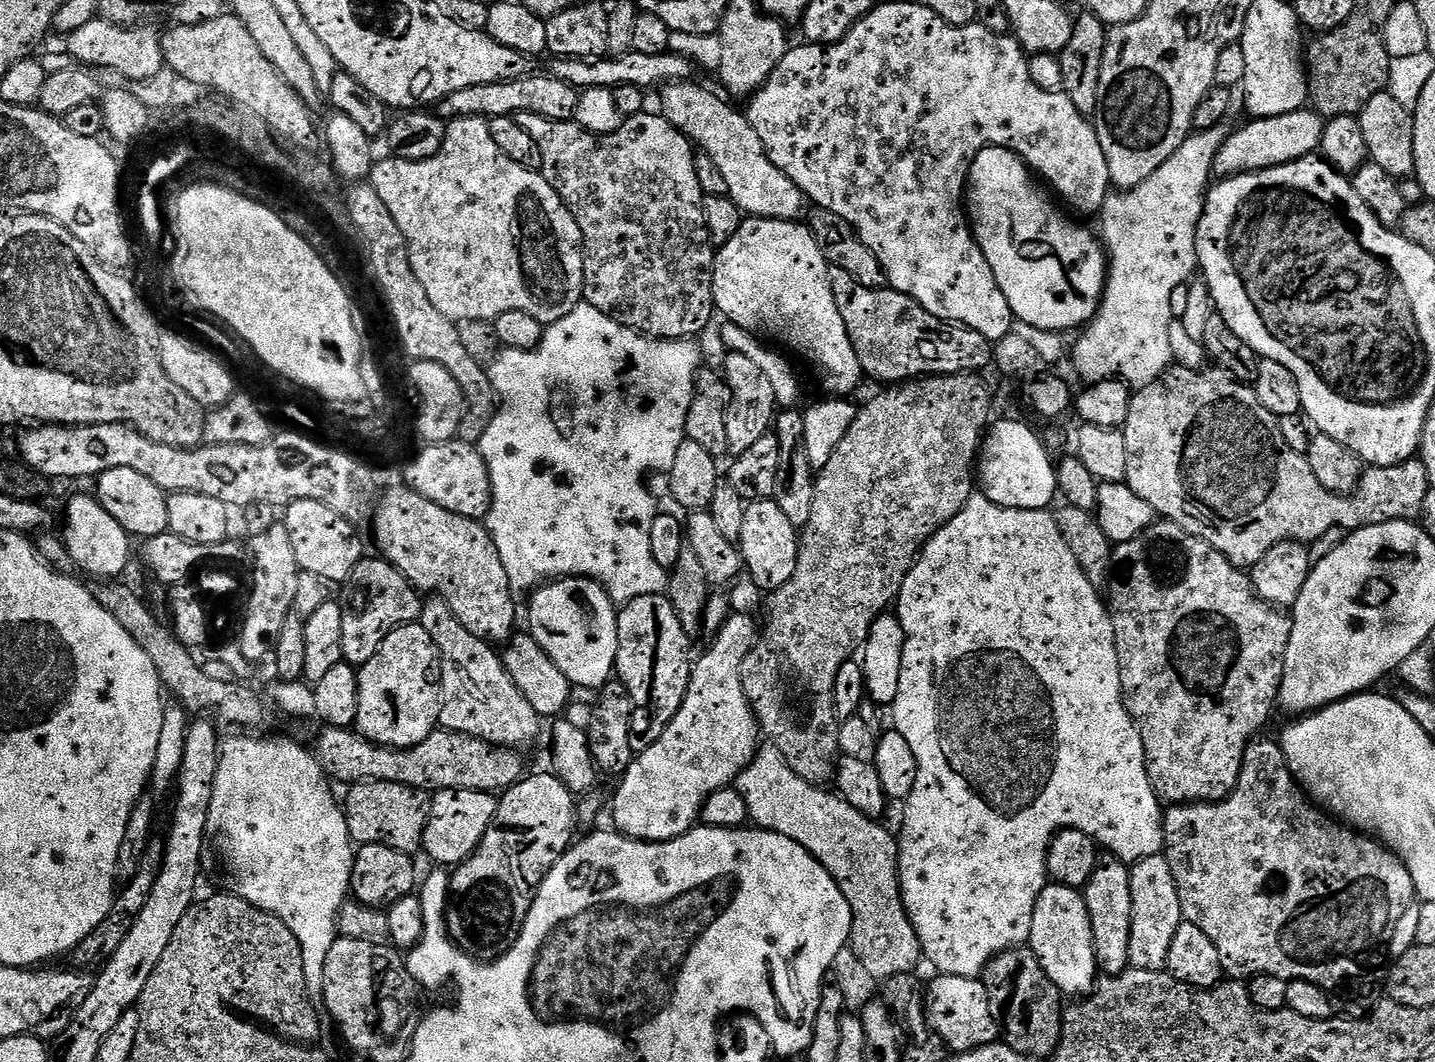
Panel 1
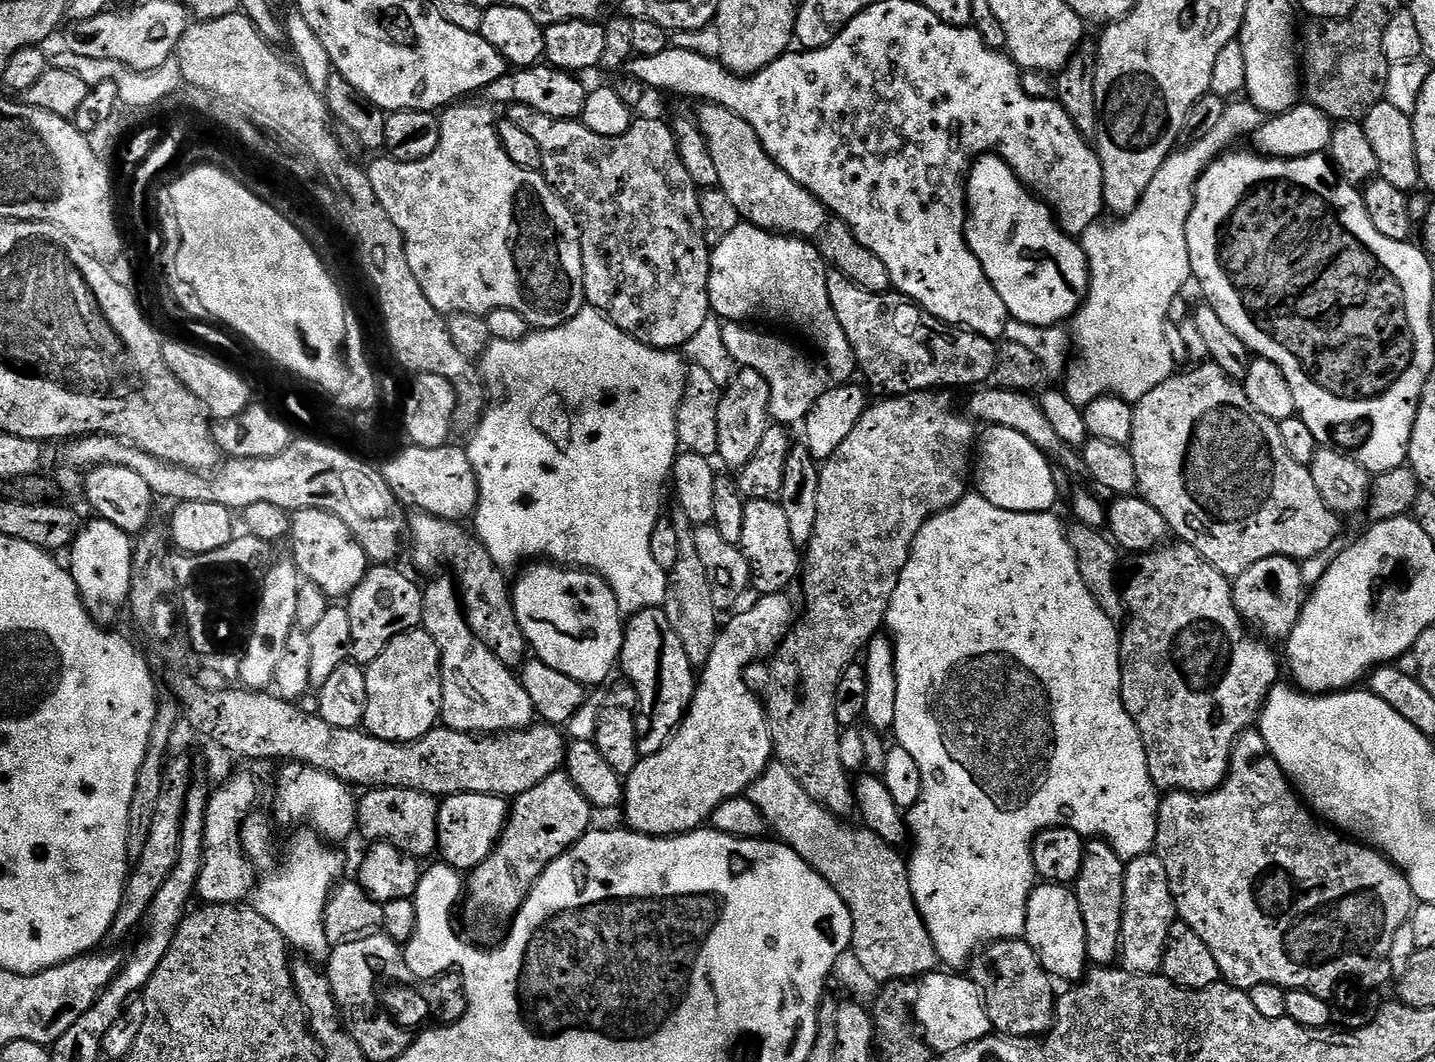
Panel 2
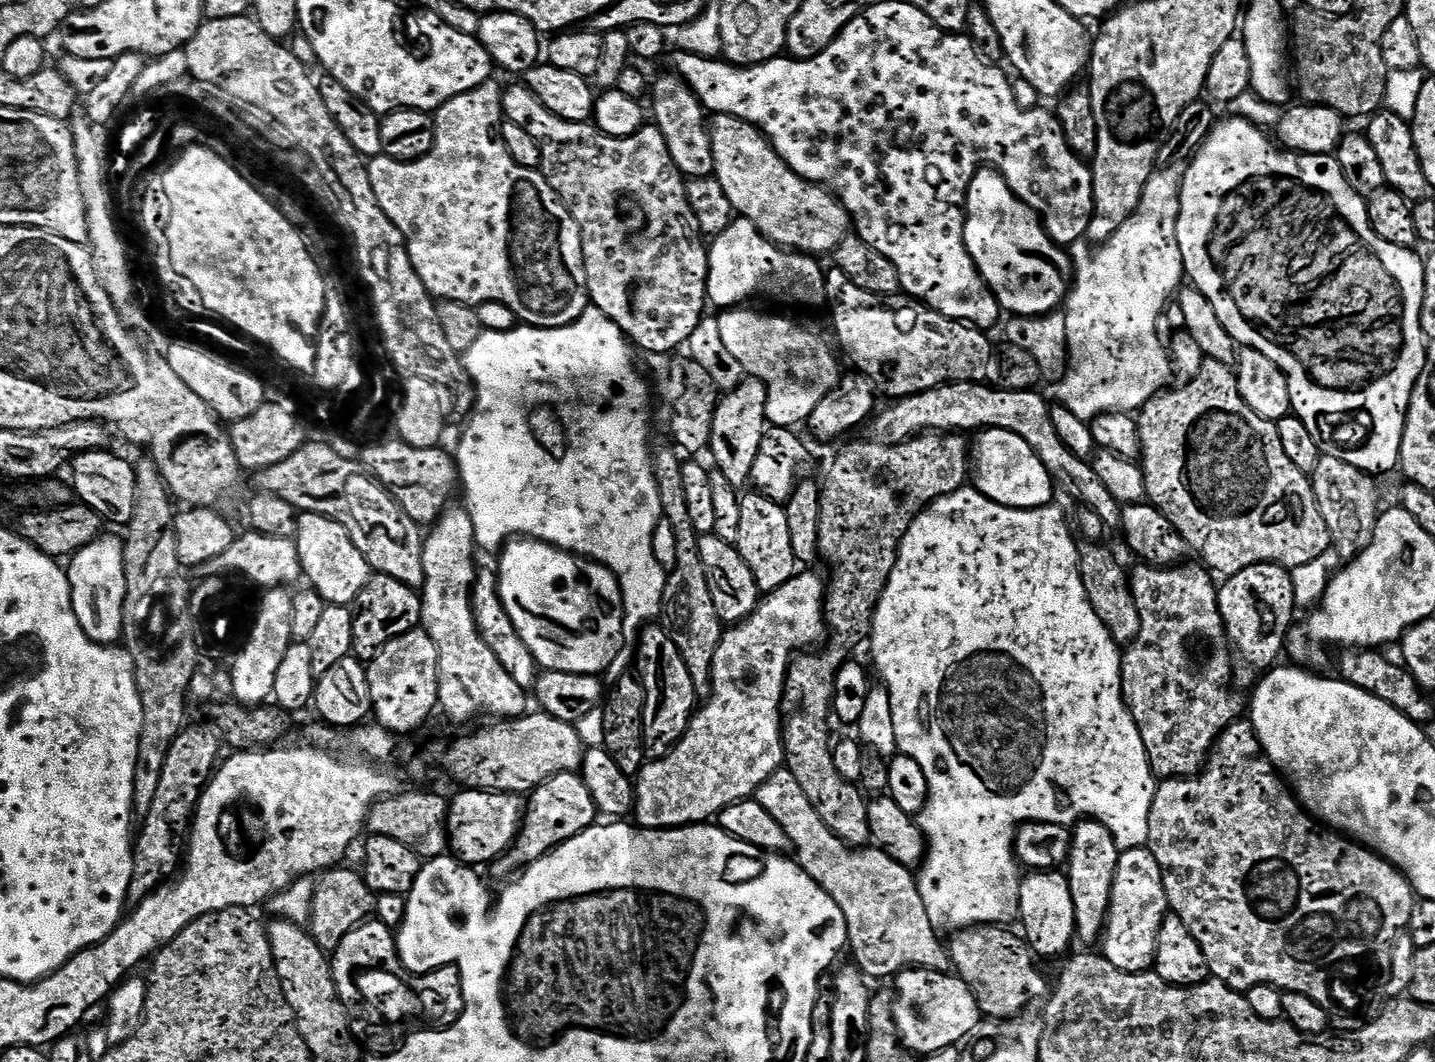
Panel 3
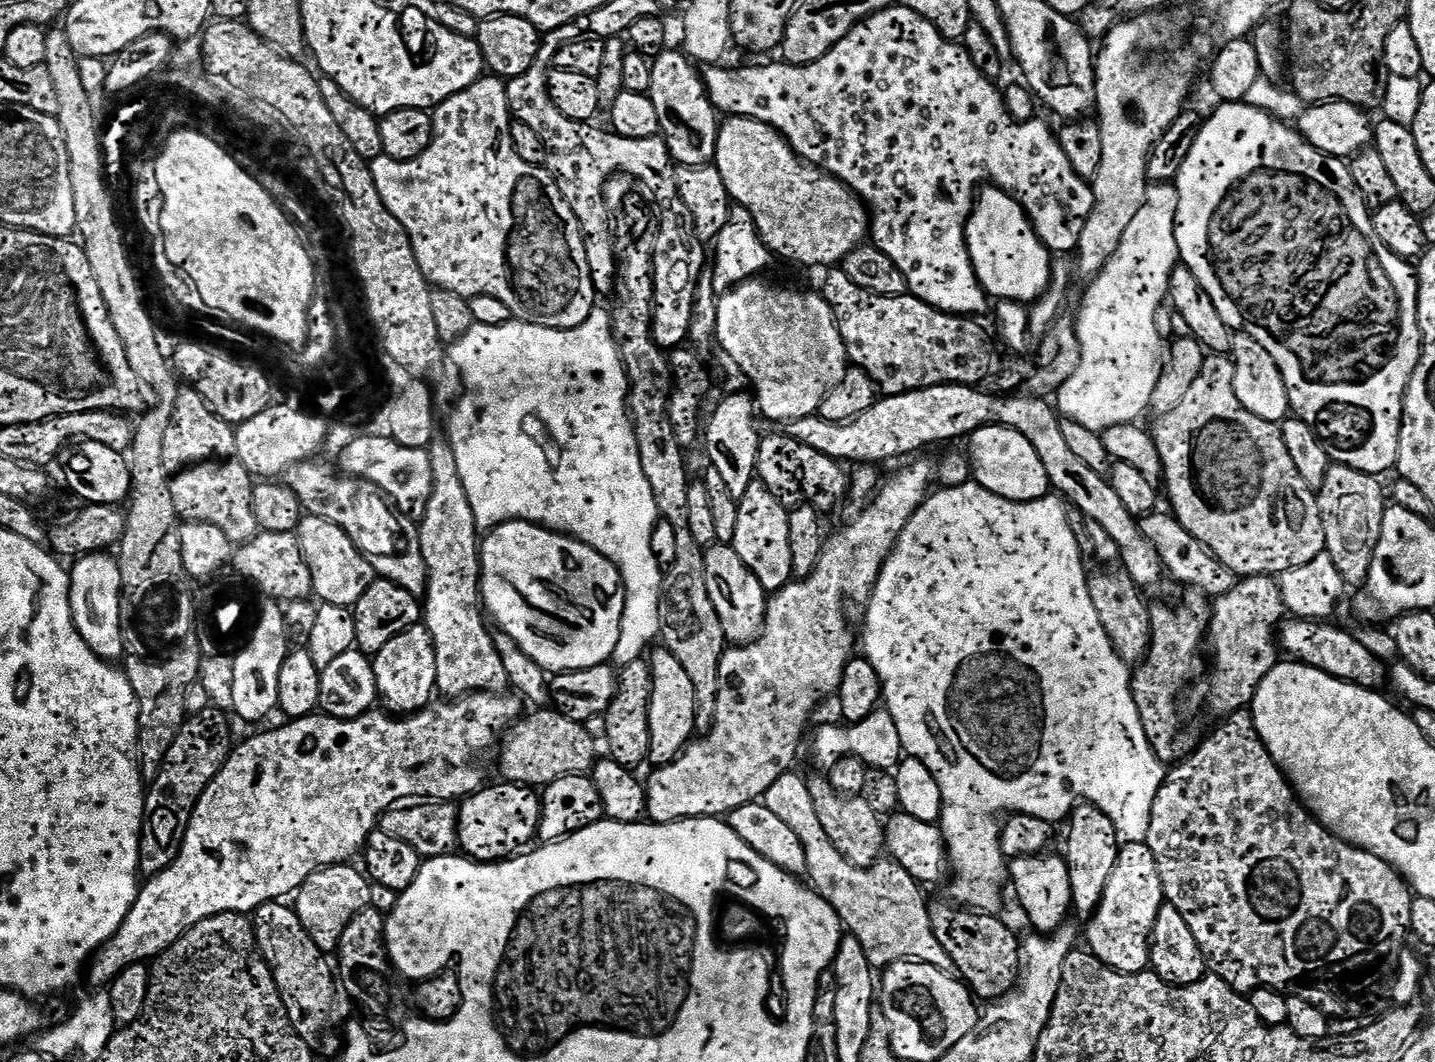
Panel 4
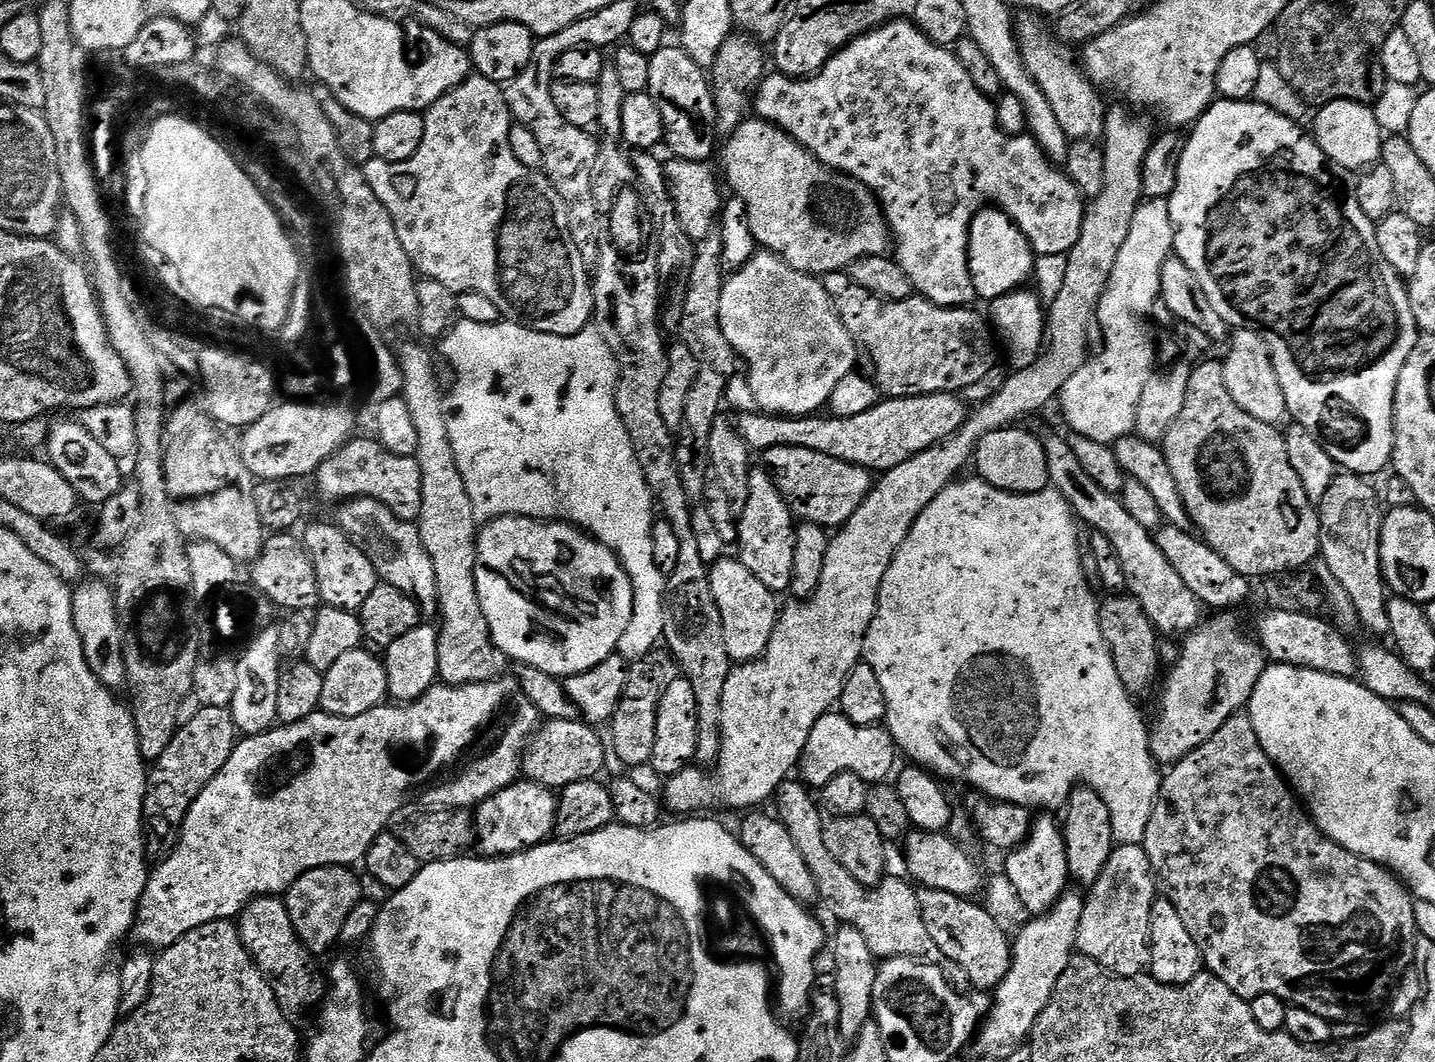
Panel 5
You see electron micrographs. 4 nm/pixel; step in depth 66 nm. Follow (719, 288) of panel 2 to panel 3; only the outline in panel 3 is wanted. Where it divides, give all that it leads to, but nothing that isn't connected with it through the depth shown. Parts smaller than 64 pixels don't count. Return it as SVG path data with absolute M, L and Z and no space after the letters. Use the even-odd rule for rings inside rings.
M735 217L728 228L713 237L708 252L708 301L718 310L731 310L754 296L790 298L816 306L825 301L825 271L815 257L783 249L757 230L749 219Z

